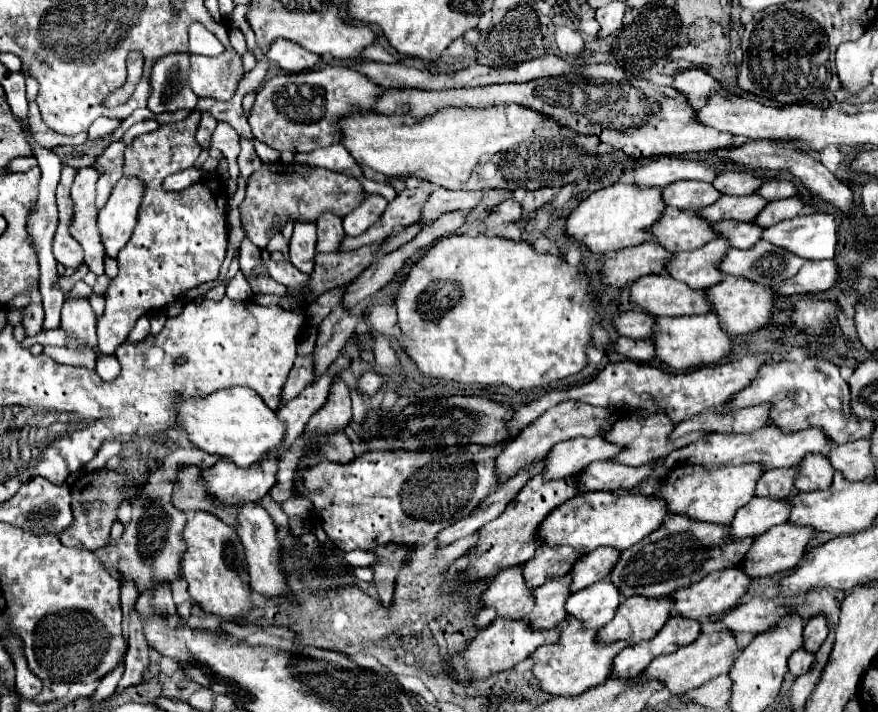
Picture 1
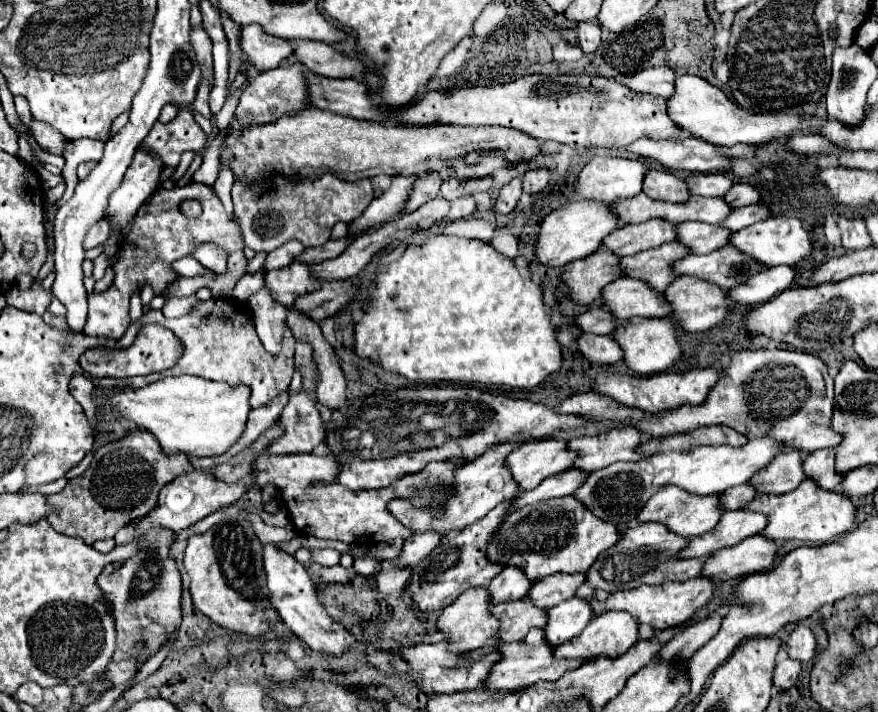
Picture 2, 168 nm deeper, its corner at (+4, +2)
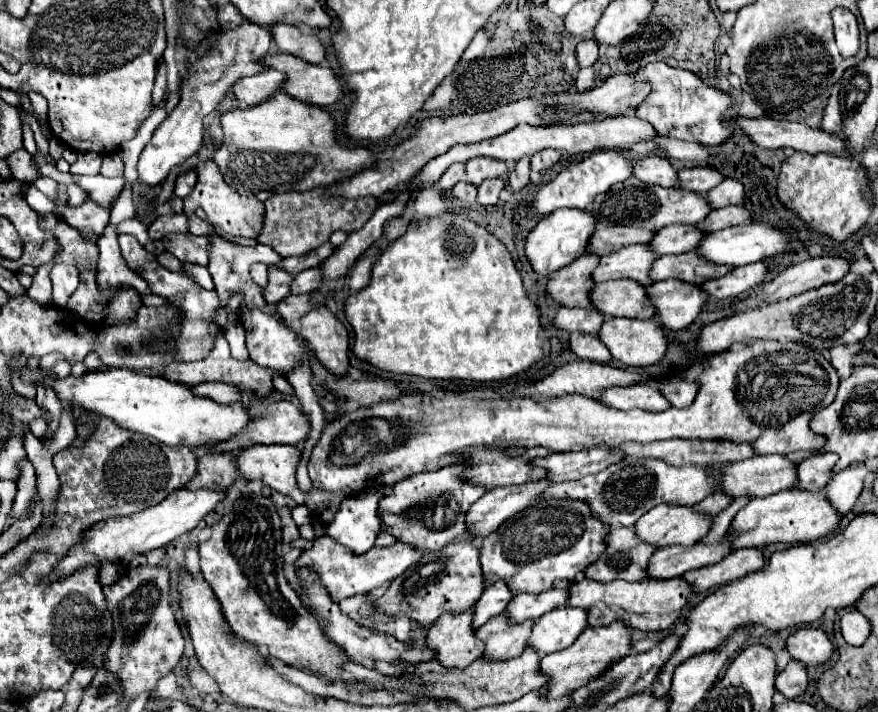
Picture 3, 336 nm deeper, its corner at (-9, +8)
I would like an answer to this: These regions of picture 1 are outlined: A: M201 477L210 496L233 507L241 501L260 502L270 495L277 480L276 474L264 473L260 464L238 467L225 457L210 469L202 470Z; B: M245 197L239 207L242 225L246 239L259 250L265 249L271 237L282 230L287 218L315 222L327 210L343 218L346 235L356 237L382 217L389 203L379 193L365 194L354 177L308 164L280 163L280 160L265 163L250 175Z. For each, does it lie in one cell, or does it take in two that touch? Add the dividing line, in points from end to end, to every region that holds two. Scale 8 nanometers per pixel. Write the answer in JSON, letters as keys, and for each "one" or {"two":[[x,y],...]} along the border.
{"A":"one","B":{"two":[[365,194],[357,206],[350,210],[343,218]]}}

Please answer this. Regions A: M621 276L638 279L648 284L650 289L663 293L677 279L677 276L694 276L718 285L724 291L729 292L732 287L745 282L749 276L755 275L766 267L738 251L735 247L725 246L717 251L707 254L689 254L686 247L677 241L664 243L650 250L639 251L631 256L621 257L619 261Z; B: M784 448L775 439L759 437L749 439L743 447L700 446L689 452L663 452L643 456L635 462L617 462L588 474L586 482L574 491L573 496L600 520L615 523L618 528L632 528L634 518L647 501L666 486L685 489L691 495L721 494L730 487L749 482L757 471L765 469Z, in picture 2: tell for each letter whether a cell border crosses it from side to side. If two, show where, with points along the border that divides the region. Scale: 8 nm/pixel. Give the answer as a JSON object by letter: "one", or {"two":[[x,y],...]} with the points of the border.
{"A":{"two":[[688,254],[678,258],[672,264],[672,270],[676,276]]},"B":"one"}

